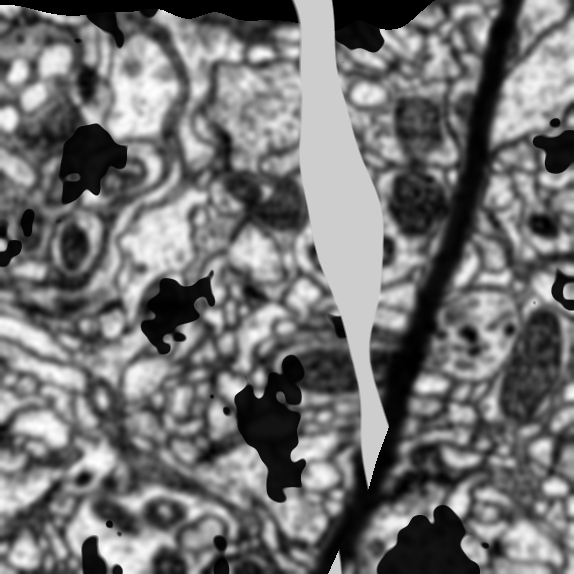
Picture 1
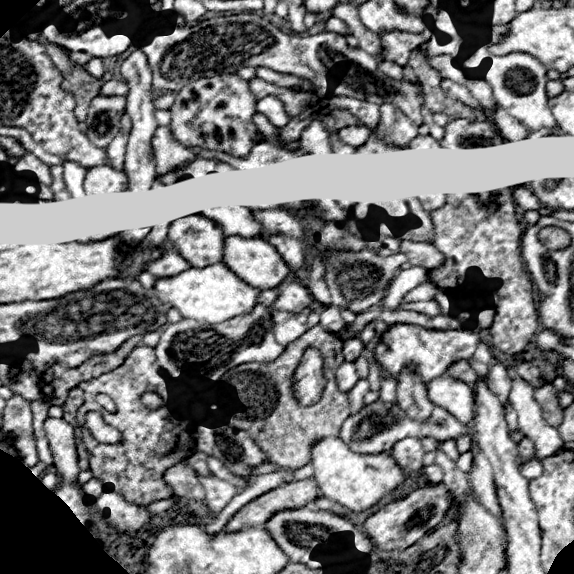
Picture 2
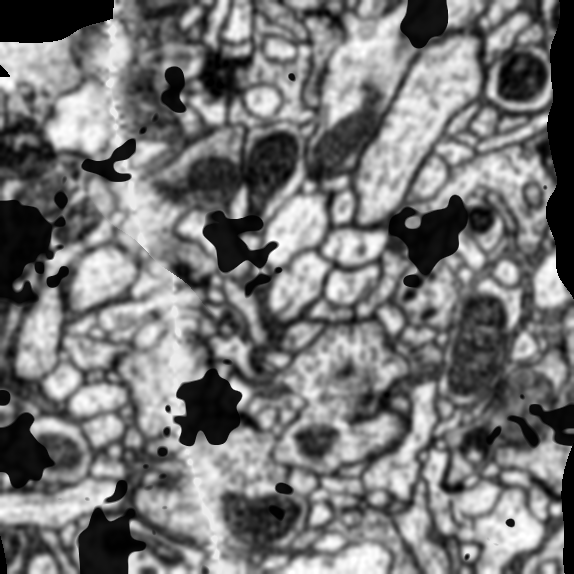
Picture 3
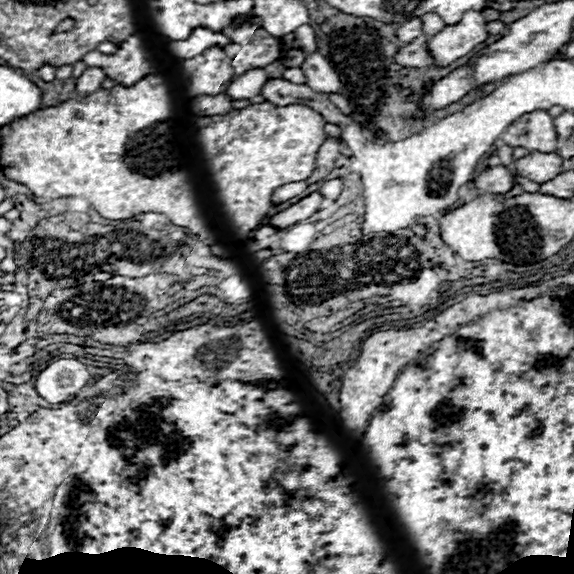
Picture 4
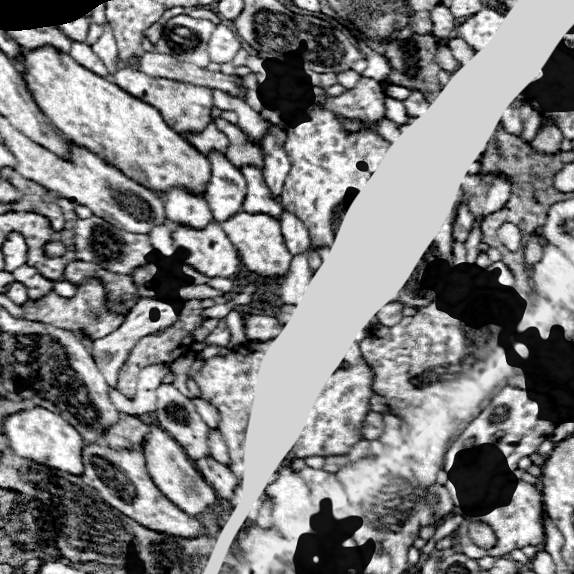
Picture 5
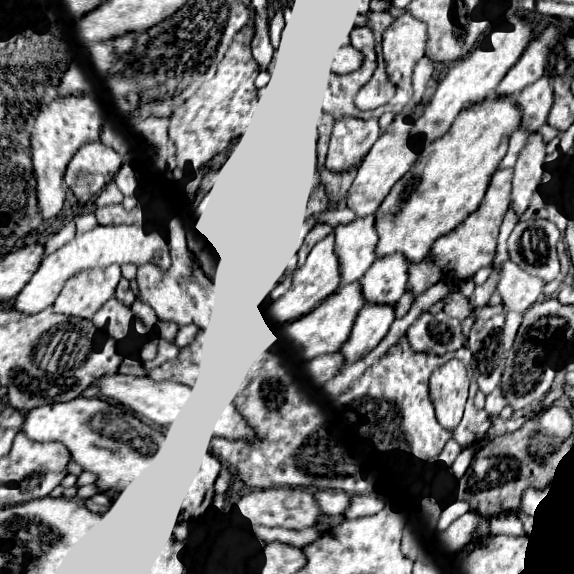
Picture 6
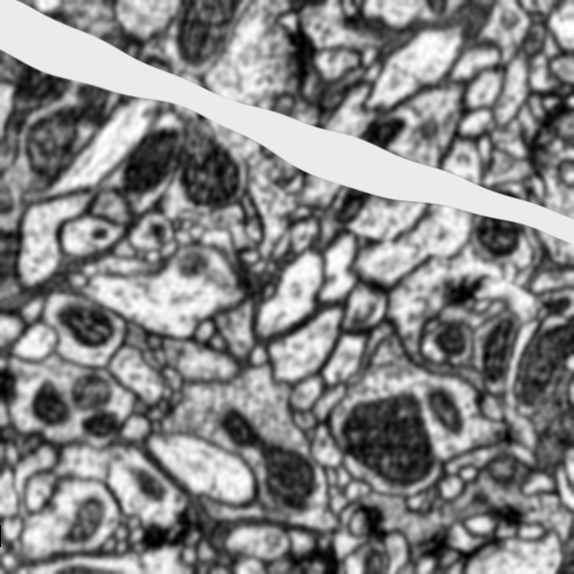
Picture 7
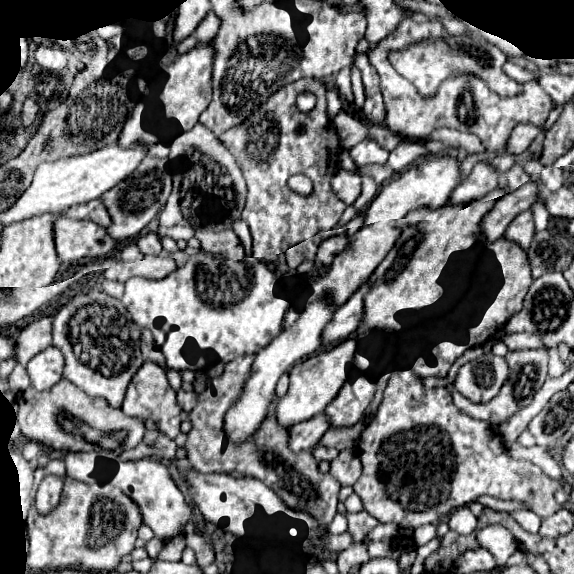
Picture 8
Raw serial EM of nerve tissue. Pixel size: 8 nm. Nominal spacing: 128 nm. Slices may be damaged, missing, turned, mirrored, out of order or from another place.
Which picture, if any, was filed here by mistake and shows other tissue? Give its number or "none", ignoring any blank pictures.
4

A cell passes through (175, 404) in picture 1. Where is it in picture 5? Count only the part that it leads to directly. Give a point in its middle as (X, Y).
(317, 414)

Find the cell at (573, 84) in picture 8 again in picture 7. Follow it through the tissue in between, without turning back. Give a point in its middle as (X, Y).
(535, 0)

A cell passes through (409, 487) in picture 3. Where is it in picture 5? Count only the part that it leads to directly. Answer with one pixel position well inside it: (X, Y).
(463, 219)

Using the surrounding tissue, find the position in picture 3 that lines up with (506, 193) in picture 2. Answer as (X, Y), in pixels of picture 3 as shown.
(242, 540)

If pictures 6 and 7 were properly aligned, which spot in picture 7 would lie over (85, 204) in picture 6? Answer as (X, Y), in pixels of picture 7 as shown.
(85, 265)

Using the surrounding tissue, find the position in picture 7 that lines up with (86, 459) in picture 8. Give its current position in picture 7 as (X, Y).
(72, 443)

